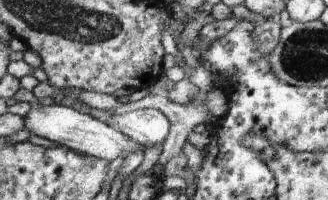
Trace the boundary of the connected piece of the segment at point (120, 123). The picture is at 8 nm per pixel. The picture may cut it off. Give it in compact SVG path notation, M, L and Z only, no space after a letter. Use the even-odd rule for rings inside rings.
M153 108L112 116L111 124L144 147L163 144L165 138L169 138L171 130L169 118Z

